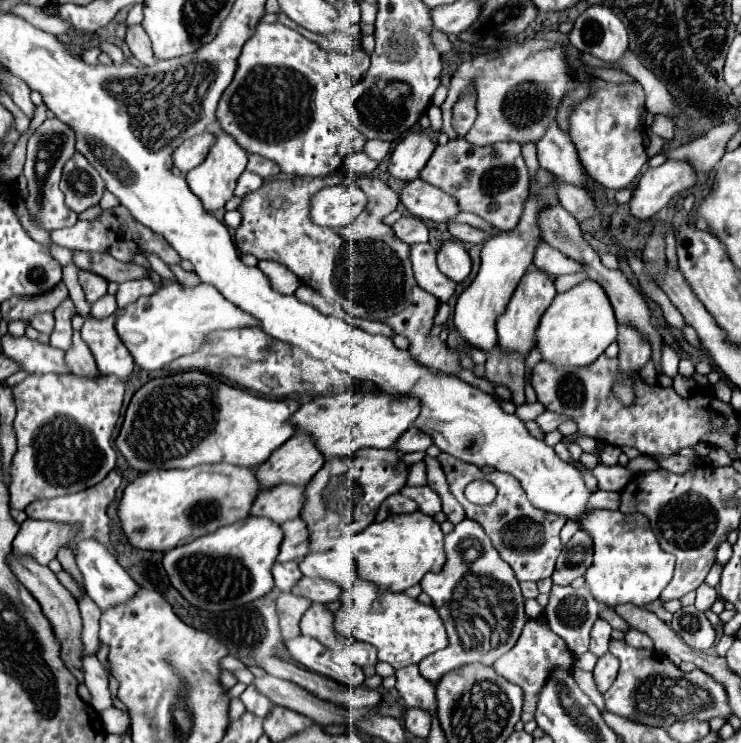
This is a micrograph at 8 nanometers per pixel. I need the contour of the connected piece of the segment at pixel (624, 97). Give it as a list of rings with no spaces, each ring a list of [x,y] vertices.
[[[602,79],[592,81],[596,85],[596,95],[590,95],[586,101],[574,107],[570,115],[570,137],[576,145],[576,151],[580,155],[582,165],[586,167],[588,175],[592,175],[594,181],[608,189],[624,189],[628,187],[634,177],[640,173],[642,165],[648,161],[648,155],[642,149],[642,123],[640,123],[640,111],[644,105],[644,89],[640,83],[626,83],[626,85],[614,85],[606,83]]]

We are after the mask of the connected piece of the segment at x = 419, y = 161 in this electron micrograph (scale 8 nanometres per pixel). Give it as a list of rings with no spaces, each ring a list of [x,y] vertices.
[[[408,133],[396,145],[388,163],[388,173],[398,181],[408,183],[420,175],[432,151],[434,143],[430,141],[430,137],[426,137],[424,133]]]

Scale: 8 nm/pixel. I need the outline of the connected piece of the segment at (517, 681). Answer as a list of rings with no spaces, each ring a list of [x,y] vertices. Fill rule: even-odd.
[[[528,619],[526,625],[524,625],[524,633],[520,635],[520,641],[512,647],[512,651],[504,653],[504,657],[500,657],[492,667],[506,681],[522,687],[522,691],[524,691],[522,721],[528,723],[528,721],[534,719],[534,711],[536,711],[536,705],[538,705],[538,695],[540,695],[542,687],[546,685],[546,681],[550,679],[552,671],[556,671],[556,669],[572,669],[572,665],[574,665],[574,657],[572,657],[572,651],[568,649],[568,645],[564,643],[564,639],[558,637],[548,627],[548,623]]]

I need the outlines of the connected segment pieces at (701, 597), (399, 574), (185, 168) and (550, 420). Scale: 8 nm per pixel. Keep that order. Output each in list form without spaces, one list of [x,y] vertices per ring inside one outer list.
[[[702,583],[698,589],[696,589],[696,607],[700,611],[706,611],[712,607],[712,603],[718,599],[718,591],[714,587],[708,587],[706,583]]]
[[[422,511],[390,515],[382,523],[374,521],[368,529],[360,531],[352,539],[352,557],[358,565],[358,575],[370,579],[382,589],[406,591],[408,587],[420,583],[426,573],[438,573],[444,567],[444,533],[440,525]]]
[[[208,131],[194,135],[190,139],[186,139],[174,153],[174,165],[186,175],[190,169],[194,169],[196,165],[200,165],[204,161],[204,157],[208,155],[208,149],[212,149],[216,137]]]
[[[544,411],[544,413],[536,419],[536,423],[540,425],[540,429],[542,429],[544,433],[550,433],[550,431],[558,429],[560,423],[564,423],[564,421],[568,421],[568,417],[562,417],[562,415],[552,413],[552,411]]]

